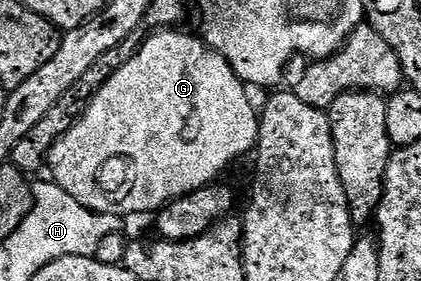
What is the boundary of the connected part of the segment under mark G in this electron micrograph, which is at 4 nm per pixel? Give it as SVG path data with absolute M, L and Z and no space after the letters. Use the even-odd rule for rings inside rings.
M183 30L150 33L137 54L95 92L82 116L49 150L45 164L48 169L51 167L50 179L77 198L81 206L120 218L134 212L158 213L171 201L216 183L234 160L256 147L260 113L247 97L248 85L237 78L227 59L206 40L179 31ZM117 164L121 166L112 186L107 176Z

